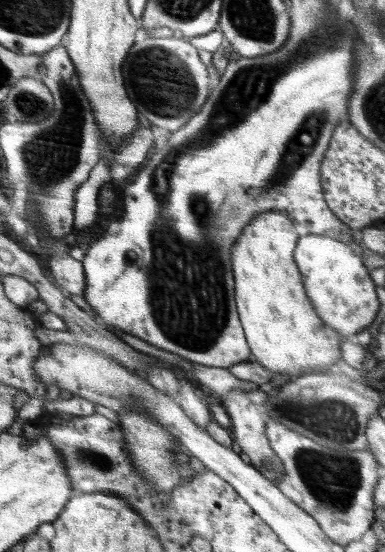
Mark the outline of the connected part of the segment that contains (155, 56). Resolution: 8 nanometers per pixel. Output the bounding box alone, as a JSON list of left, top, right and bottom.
[122,36,209,132]

